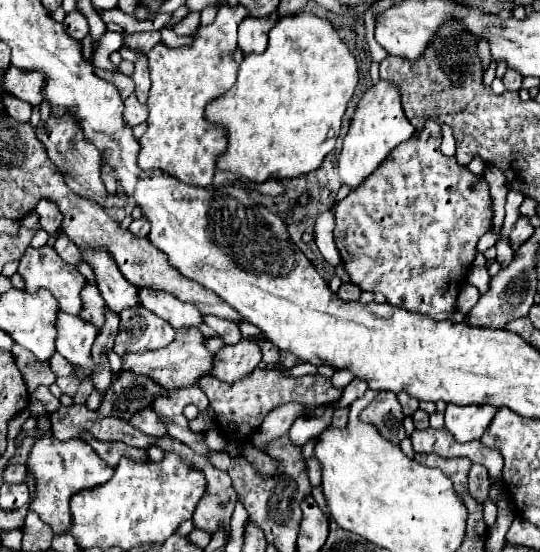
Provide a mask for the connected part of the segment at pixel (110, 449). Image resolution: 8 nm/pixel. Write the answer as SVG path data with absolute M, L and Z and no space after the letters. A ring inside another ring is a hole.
M91 438L87 440L101 456L105 462L109 462L109 466L117 466L115 462L121 458L121 456L127 456L127 458L133 458L133 460L145 460L147 458L147 452L145 450L139 450L139 448L131 448L131 446L125 446L123 442L93 442Z

